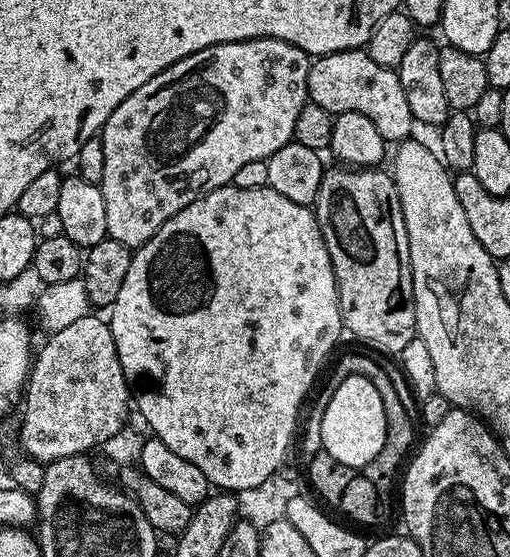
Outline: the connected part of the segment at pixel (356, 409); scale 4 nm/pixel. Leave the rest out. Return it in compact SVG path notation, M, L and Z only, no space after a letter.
M346 374L334 388L326 409L322 412L322 425L318 432L322 435L321 451L328 453L336 462L349 468L360 468L372 462L380 454L386 441L386 415L382 392L368 382L368 378Z

